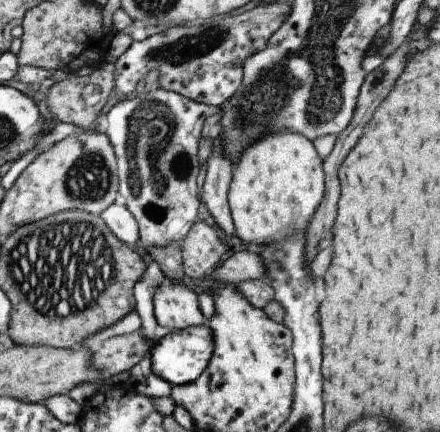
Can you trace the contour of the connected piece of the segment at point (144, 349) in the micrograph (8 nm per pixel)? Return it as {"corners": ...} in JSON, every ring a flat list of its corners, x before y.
{"corners":[[132,332,128,335,114,336,109,340,102,342,97,350,91,353,91,365,103,374,104,378,108,378,122,371,128,371,134,367,140,360,150,359,151,349,154,342,148,342,138,332]]}

